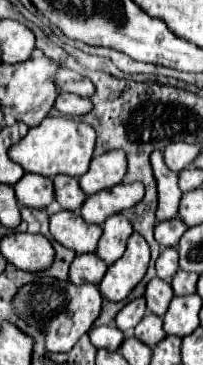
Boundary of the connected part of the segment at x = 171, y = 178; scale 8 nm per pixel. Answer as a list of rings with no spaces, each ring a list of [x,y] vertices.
[[[161,151],[151,153],[151,169],[157,181],[157,221],[167,221],[177,215],[181,191],[177,187],[177,173],[173,173],[165,161]]]

